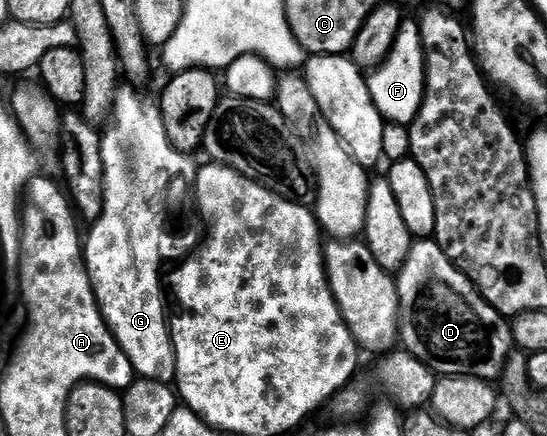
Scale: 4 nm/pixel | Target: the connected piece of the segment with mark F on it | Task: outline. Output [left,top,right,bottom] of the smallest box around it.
[367,19,426,126]

